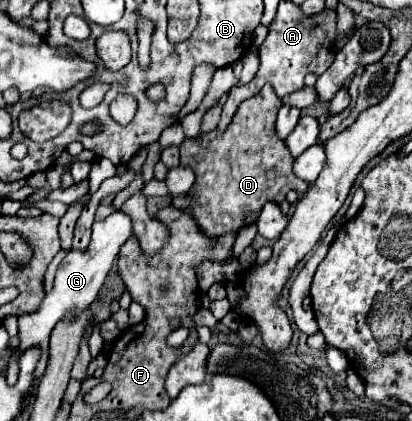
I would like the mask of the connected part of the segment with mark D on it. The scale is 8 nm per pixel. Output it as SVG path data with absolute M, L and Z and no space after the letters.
M264 86L260 94L248 98L240 104L236 116L232 118L226 132L206 132L198 138L186 138L180 144L180 160L184 166L190 166L196 172L196 184L186 196L172 198L172 204L180 210L188 210L190 216L196 220L198 228L208 236L222 236L222 234L236 234L240 228L254 224L264 208L266 202L284 201L286 194L294 190L299 194L305 193L309 184L296 177L292 171L294 158L286 148L284 142L276 134L276 114L282 106L280 98L272 90L272 86Z

